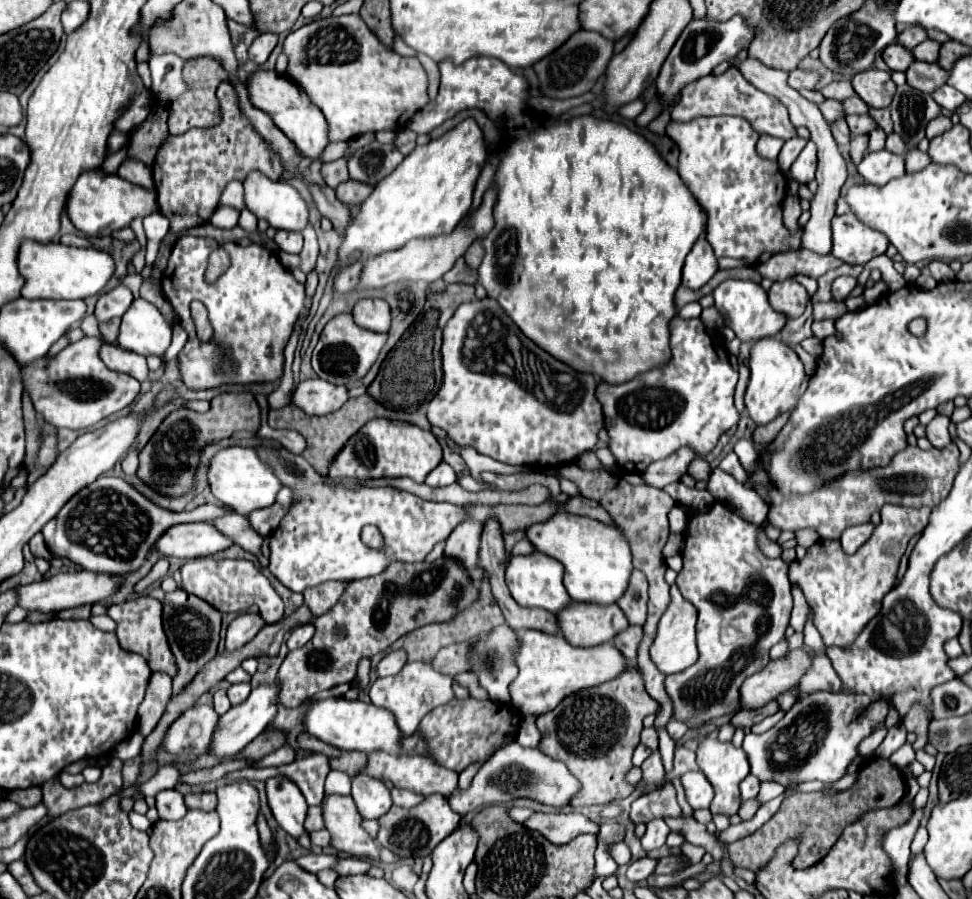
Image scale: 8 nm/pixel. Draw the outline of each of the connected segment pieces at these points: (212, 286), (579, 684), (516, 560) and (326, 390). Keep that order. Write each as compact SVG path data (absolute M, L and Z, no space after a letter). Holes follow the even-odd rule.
M186 236L176 240L162 276L162 290L174 306L178 320L188 330L188 342L178 356L182 380L194 390L222 384L272 382L282 376L284 346L304 308L304 286L296 282L292 272L278 262L278 256L264 246L250 244L242 248L236 242L224 244L232 260L230 268L216 282L208 282L204 274L212 250L216 250L216 246L212 248L212 238ZM192 300L200 300L208 310L210 324L216 332L210 344L202 344L196 338L194 320L190 316Z
M526 630L524 634L520 634L514 662L518 666L518 676L510 684L512 704L522 714L536 716L554 710L568 694L616 678L628 666L626 658L622 658L612 642L596 648L576 648L568 644L564 636L550 636L538 630Z
M534 552L528 556L512 556L510 564L506 568L506 584L508 584L512 598L520 606L544 608L544 610L550 610L552 614L562 612L572 602L572 598L568 596L566 588L562 584L562 576L564 576L564 566L558 560L554 560L542 552Z
M320 378L304 380L296 388L292 404L302 408L308 416L314 416L314 414L322 416L342 408L342 404L348 400L346 392L348 392L346 386L334 386Z

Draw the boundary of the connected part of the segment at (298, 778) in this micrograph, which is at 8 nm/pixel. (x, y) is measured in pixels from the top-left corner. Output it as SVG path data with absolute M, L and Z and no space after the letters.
M308 754L300 760L294 760L292 764L286 766L276 766L276 768L244 768L238 772L228 774L230 780L268 780L268 778L288 778L292 780L300 792L304 794L308 806L318 806L322 804L324 796L324 780L330 772L328 758L322 754Z

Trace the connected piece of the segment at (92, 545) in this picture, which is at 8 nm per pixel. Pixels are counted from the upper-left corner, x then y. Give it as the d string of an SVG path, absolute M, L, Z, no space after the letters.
M100 476L84 490L76 492L56 518L52 518L44 528L44 540L54 556L68 558L88 572L108 574L108 576L128 576L146 562L148 554L154 550L158 538L174 524L216 520L232 510L220 504L202 504L192 512L168 512L158 508L140 492L136 492L122 478Z

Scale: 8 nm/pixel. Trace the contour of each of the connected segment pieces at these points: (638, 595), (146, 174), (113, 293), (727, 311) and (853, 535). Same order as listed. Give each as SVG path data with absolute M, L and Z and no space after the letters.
M634 570L630 578L630 590L618 600L618 606L626 614L632 626L642 626L648 614L648 580L640 570Z
M124 160L122 166L118 168L120 178L144 186L148 190L154 190L154 180L152 180L152 170L148 166L144 166L140 160Z
M124 284L116 286L116 288L110 290L110 292L104 292L104 294L98 298L98 302L96 302L96 312L94 312L98 324L110 322L112 318L120 318L122 314L126 314L126 310L130 308L132 300L134 300L134 298L132 298L132 292L130 292L130 288L126 288Z
M726 280L726 282L722 282L720 286L714 288L712 296L714 296L716 310L724 318L724 324L728 328L732 328L734 334L742 342L756 342L756 340L766 338L766 336L776 336L782 330L784 322L786 322L786 316L776 312L770 306L768 296L762 290L762 286L752 282L752 280Z
M872 522L854 526L854 528L846 528L846 532L844 532L842 538L840 538L842 550L844 550L846 554L854 554L854 550L858 550L858 548L870 538L872 530L874 530L874 524L872 524Z

